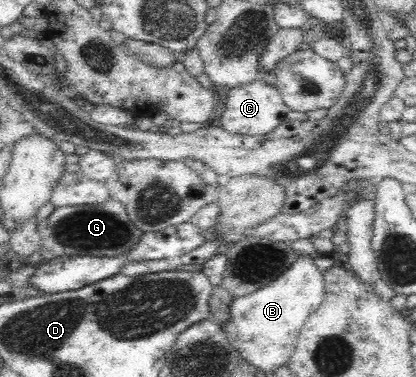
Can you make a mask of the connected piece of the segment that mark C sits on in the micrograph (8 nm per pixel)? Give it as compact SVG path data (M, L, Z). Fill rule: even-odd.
M263 81L251 82L229 90L224 104L224 113L215 122L225 130L240 135L257 136L271 132L286 121L285 114L290 111L276 86L270 86Z

